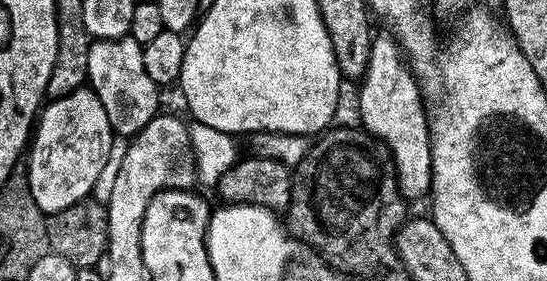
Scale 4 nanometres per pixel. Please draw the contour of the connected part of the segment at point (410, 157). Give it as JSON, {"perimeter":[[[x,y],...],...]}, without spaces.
{"perimeter":[[[375,37],[371,41],[368,68],[360,80],[360,86],[358,110],[362,113],[361,125],[388,151],[402,197],[407,200],[422,198],[425,194],[427,197],[434,184],[428,112],[424,107],[420,83],[410,69],[402,47],[393,37]]]}

